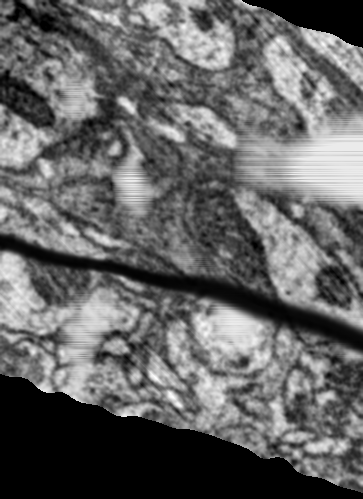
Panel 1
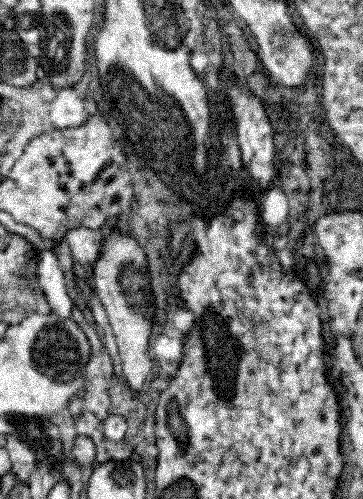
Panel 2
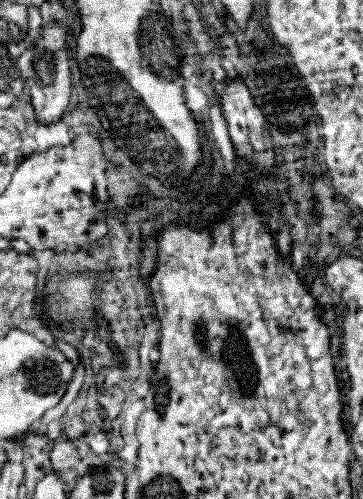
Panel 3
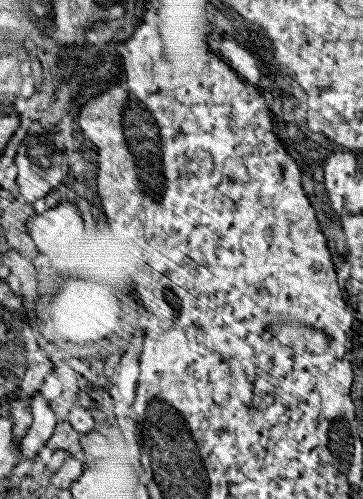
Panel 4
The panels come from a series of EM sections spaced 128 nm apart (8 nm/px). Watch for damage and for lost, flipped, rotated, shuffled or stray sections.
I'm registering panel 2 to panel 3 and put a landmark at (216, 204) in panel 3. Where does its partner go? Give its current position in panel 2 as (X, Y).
(209, 155)

